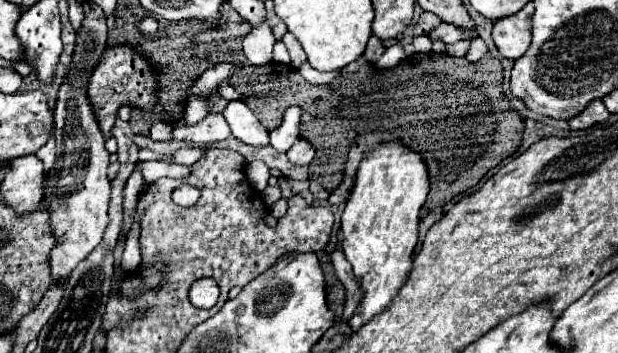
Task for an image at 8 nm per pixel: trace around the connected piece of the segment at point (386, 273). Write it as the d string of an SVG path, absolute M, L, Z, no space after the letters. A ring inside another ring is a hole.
M378 145L360 161L352 195L342 213L344 255L350 255L348 261L364 289L364 299L350 319L352 331L358 331L374 315L382 313L404 285L412 267L412 253L418 243L420 209L426 203L428 191L428 167L422 157L406 145Z

